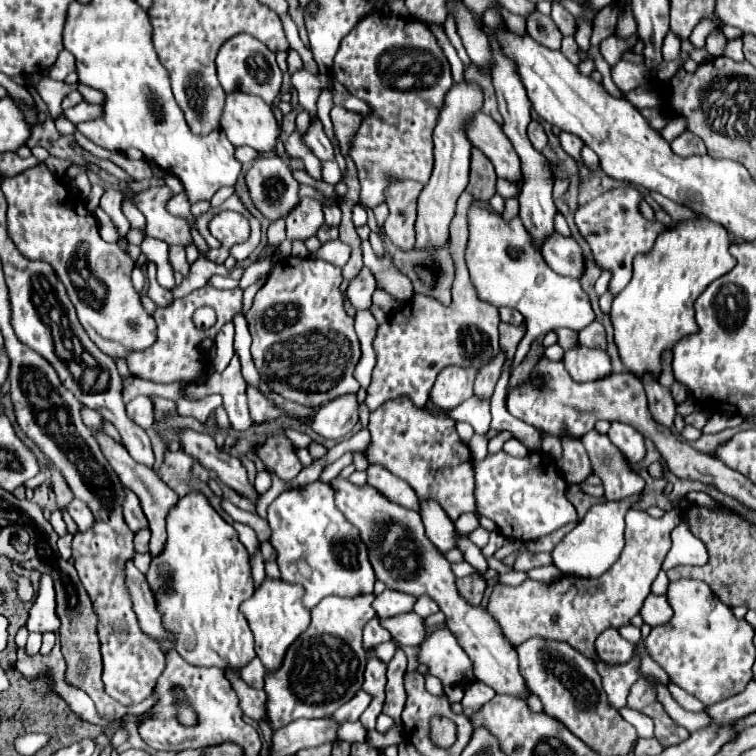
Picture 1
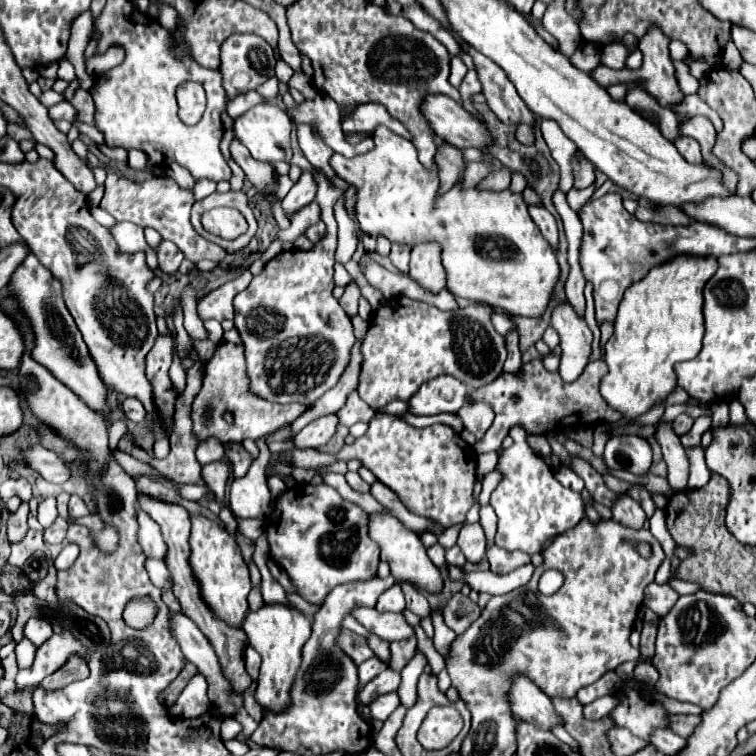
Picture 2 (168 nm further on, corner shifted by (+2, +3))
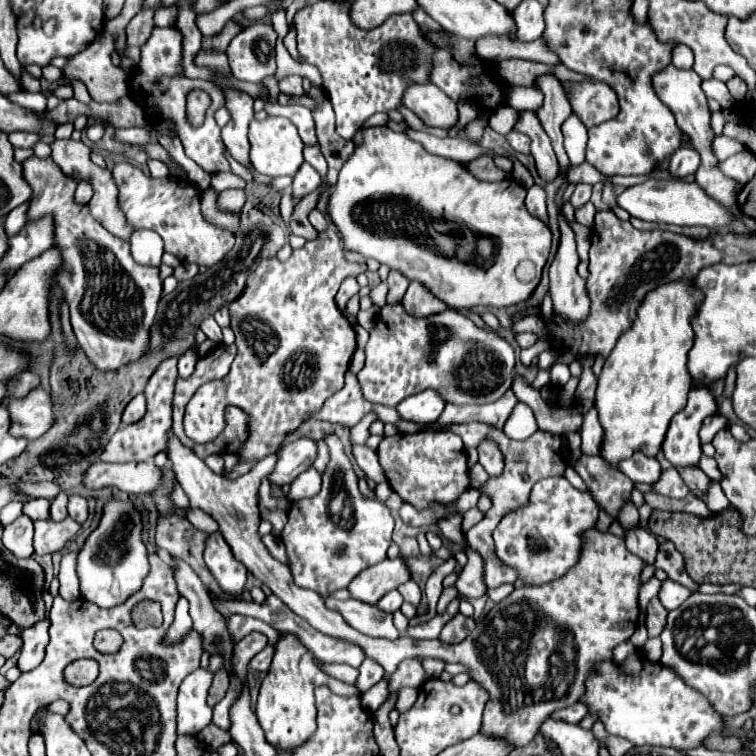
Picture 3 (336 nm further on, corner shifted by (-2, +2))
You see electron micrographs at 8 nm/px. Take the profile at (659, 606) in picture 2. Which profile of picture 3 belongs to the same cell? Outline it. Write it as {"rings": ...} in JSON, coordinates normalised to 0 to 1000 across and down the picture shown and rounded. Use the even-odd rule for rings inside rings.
{"rings":[[[888,766],[877,769],[877,776],[872,782],[872,792],[874,792],[877,803],[885,806],[885,808],[898,803],[911,787],[914,787],[914,782],[909,776],[903,776],[903,774],[898,774],[898,771],[888,769]]]}

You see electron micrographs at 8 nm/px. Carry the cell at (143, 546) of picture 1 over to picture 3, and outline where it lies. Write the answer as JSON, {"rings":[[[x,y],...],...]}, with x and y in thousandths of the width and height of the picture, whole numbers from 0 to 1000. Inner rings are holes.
{"rings":[[[237,792],[234,798],[234,808],[231,808],[231,821],[226,824],[221,840],[216,843],[216,853],[231,853],[237,851],[250,835],[253,835],[255,824],[253,824],[253,813],[250,813],[250,803],[247,803],[247,792]]]}

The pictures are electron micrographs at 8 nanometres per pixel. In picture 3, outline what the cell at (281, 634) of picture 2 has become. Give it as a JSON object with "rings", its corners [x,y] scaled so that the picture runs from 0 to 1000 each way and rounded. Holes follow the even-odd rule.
{"rings":[[[374,840],[372,848],[364,853],[364,869],[358,877],[358,885],[353,896],[345,903],[345,914],[340,922],[337,933],[337,946],[351,967],[351,978],[356,985],[361,985],[369,993],[388,996],[398,983],[406,983],[406,975],[417,970],[417,956],[419,956],[419,938],[417,938],[417,922],[414,911],[419,906],[433,906],[440,909],[446,919],[475,919],[475,914],[467,906],[459,906],[454,901],[446,901],[427,888],[422,888],[414,877],[411,864],[401,851],[388,843],[388,840]]]}

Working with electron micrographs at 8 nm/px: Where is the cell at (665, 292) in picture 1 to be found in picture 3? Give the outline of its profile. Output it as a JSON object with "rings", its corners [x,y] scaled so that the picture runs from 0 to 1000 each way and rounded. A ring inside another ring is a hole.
{"rings":[[[903,372],[882,374],[856,388],[835,435],[819,446],[803,472],[790,504],[787,541],[798,565],[792,602],[808,618],[819,620],[819,612],[843,597],[869,604],[885,557],[903,544],[917,507],[909,488],[909,467],[919,446],[914,419],[927,396],[930,390],[914,374]]]}

